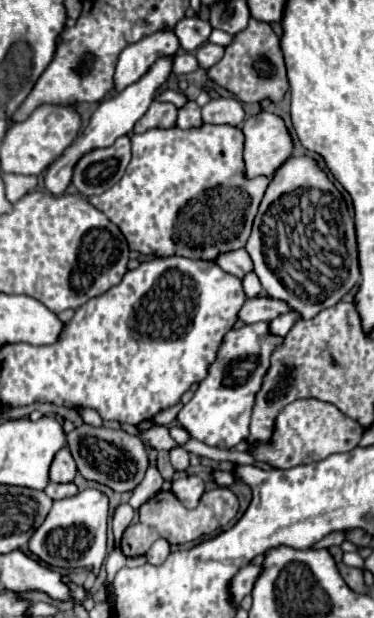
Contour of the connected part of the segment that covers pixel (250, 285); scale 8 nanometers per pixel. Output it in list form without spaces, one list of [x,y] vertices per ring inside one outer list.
[[[250,271],[250,273],[244,275],[244,279],[242,279],[242,287],[244,287],[246,297],[256,297],[256,295],[262,291],[262,285],[258,283],[258,277],[254,275],[254,271]]]

